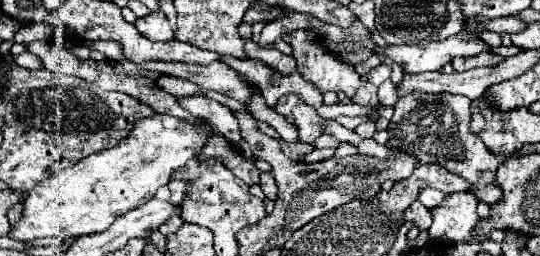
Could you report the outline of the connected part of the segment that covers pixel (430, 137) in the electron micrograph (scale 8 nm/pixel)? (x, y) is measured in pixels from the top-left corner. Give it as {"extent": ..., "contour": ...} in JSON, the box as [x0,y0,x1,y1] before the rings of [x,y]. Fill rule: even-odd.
{"extent":[388,93,502,205],"contour":[[[410,93],[408,97],[400,97],[394,105],[394,117],[388,127],[390,139],[388,147],[406,151],[420,159],[420,163],[438,163],[446,165],[450,171],[462,175],[468,183],[472,183],[472,191],[480,201],[494,205],[500,201],[502,191],[494,185],[496,169],[500,159],[474,137],[470,129],[470,99],[462,95],[438,93],[438,95],[418,95]]]}

